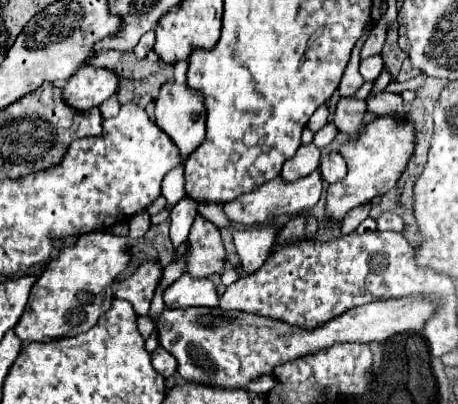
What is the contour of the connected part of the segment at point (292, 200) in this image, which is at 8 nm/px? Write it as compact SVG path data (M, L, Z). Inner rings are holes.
M318 171L296 181L284 181L282 177L276 177L260 185L260 189L254 189L252 193L244 193L244 197L236 197L236 201L228 201L228 205L224 205L224 213L228 215L230 221L242 223L242 225L256 225L256 223L268 225L282 215L292 217L292 215L308 213L318 203L320 195L322 195L322 177Z

